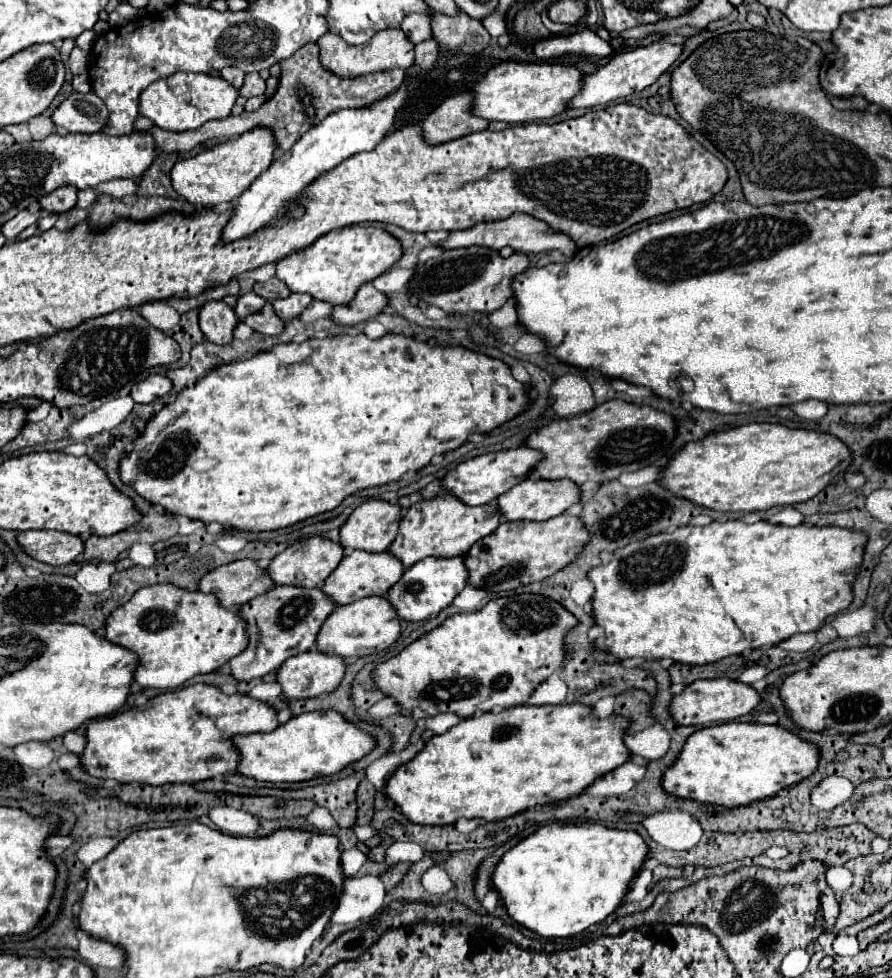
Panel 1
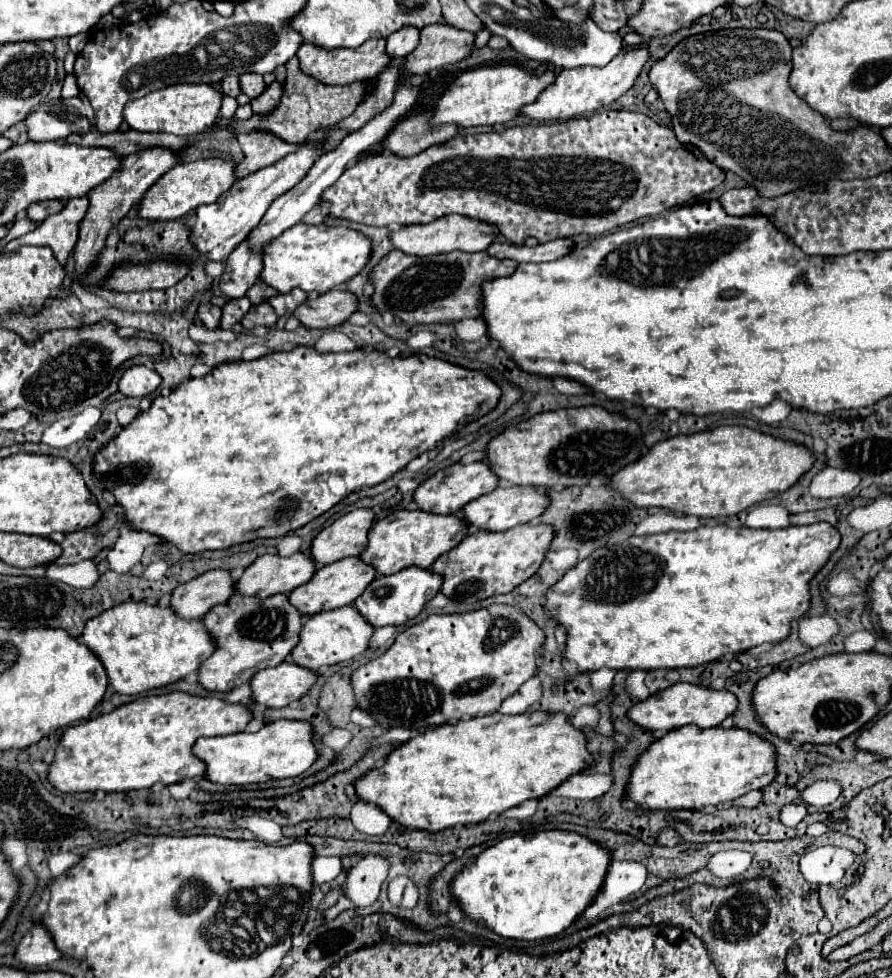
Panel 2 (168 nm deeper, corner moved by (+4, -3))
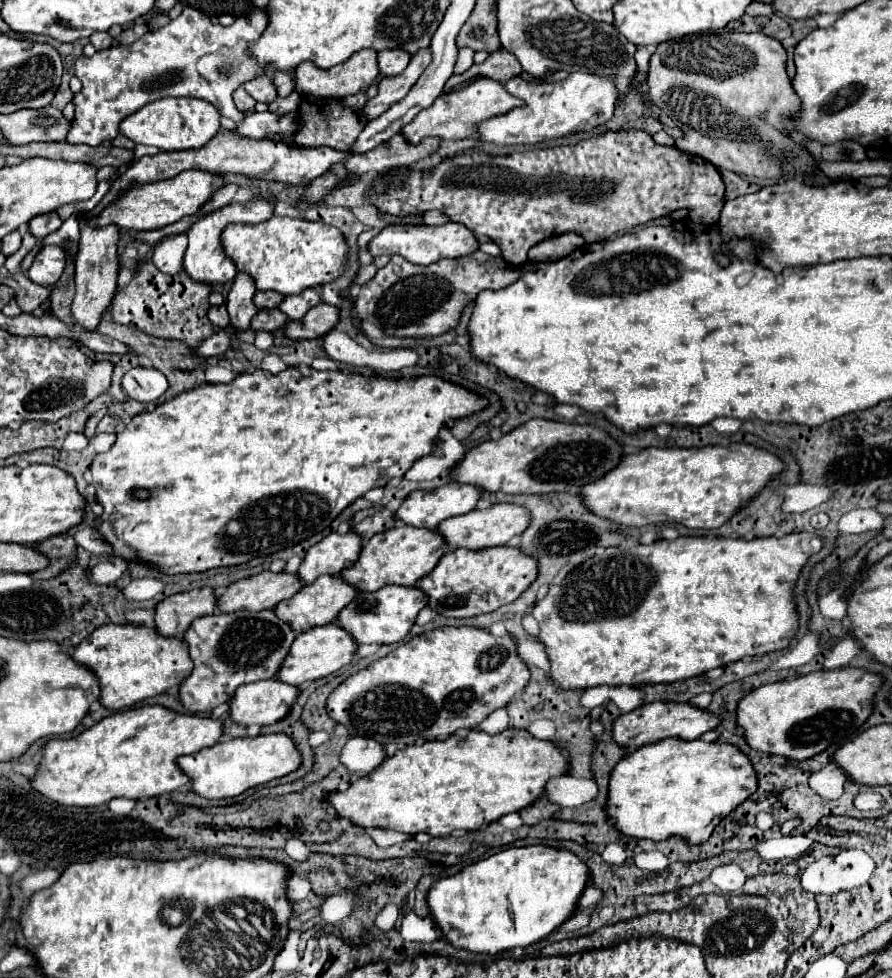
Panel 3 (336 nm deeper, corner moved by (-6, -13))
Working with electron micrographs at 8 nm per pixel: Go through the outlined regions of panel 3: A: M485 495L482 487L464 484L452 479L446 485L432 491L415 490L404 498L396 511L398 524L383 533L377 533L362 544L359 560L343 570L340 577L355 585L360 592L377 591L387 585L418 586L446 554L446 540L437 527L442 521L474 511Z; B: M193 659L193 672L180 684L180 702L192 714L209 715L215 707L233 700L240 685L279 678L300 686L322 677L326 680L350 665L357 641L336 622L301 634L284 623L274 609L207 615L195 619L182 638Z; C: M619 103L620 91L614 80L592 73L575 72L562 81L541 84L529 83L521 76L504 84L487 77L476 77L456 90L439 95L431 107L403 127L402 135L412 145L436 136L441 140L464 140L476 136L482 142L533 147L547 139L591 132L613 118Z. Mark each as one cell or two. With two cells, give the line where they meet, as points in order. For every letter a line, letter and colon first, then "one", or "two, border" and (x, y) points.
A: two, border (399, 523), (418, 527), (436, 530)
B: two, border (297, 633), (282, 665), (277, 671), (276, 677)
C: two, border (504, 84), (514, 96), (523, 101), (523, 105), (483, 120), (477, 126), (476, 135)

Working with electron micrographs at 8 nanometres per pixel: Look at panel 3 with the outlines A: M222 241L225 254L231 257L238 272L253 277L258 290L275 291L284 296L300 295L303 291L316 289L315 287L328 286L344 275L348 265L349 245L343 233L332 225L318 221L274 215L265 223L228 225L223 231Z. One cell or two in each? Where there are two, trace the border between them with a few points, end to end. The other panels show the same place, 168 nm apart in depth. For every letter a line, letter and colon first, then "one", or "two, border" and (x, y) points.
A: one

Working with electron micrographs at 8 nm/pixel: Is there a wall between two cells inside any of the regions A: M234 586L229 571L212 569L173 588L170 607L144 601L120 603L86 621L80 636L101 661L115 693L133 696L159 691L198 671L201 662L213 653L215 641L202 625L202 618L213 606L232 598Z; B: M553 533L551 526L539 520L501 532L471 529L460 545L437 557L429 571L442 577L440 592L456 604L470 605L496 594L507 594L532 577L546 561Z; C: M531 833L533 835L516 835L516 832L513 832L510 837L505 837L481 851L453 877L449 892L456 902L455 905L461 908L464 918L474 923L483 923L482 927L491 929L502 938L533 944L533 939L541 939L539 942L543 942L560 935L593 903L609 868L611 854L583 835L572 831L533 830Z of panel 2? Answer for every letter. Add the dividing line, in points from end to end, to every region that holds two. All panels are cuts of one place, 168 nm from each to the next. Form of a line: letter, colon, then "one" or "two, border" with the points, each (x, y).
A: two, border (169, 608), (181, 618), (201, 619)
B: one
C: one

